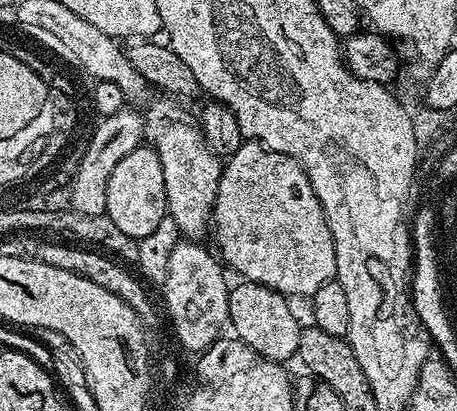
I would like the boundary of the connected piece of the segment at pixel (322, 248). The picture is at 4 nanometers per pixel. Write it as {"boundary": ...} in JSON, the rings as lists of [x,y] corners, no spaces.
{"boundary":[[[250,140],[244,141],[242,145],[226,159],[225,165],[222,167],[220,183],[217,184],[215,204],[211,210],[211,226],[213,227],[213,234],[215,230],[215,242],[219,245],[217,254],[221,259],[222,265],[226,267],[228,271],[236,270],[236,272],[240,274],[238,276],[240,279],[248,282],[256,282],[265,288],[273,288],[278,294],[288,296],[291,294],[313,295],[317,292],[317,288],[321,288],[321,284],[325,284],[335,278],[333,236],[329,232],[329,224],[325,220],[325,212],[321,208],[321,200],[317,200],[317,196],[313,192],[313,184],[309,184],[309,176],[301,168],[301,164],[297,160],[293,160],[284,154],[267,150],[265,147],[260,146],[258,142],[252,142]]]}

